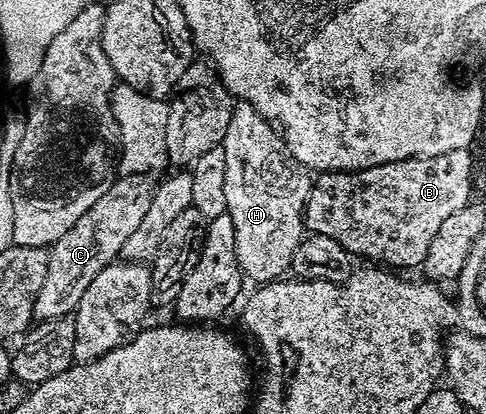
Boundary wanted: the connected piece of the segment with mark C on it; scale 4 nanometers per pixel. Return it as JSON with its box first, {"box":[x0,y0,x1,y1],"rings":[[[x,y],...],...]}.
{"box":[35,175,152,321],"rings":[[[119,175],[106,192],[96,198],[95,204],[76,218],[76,226],[49,245],[48,274],[44,274],[44,286],[40,286],[40,294],[36,294],[35,321],[71,315],[80,298],[84,298],[84,290],[88,290],[92,278],[121,257],[124,242],[128,242],[129,235],[140,226],[150,205],[152,184],[148,181],[146,176]]]}

